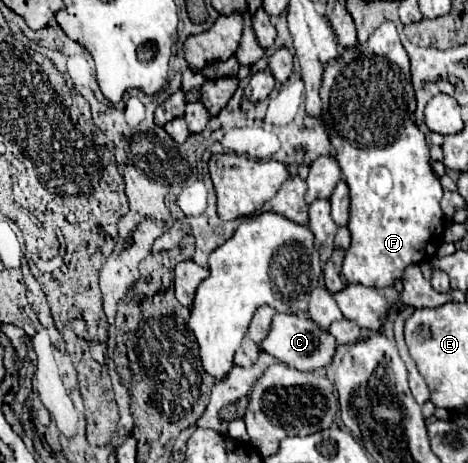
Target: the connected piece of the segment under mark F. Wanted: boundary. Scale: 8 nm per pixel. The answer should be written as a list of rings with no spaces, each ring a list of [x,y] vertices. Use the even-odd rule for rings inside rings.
[[[383,22],[371,34],[367,44],[345,50],[337,60],[329,62],[323,76],[321,100],[323,124],[335,148],[339,168],[351,190],[351,218],[347,224],[351,232],[351,248],[345,252],[341,276],[349,284],[363,284],[381,290],[391,286],[393,280],[399,280],[409,264],[433,258],[437,248],[443,244],[441,238],[445,232],[445,216],[439,206],[443,188],[431,170],[425,136],[413,122],[415,92],[411,86],[409,56],[399,42],[393,22]]]

